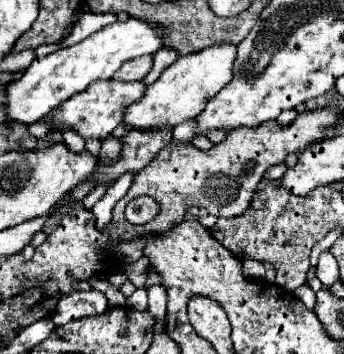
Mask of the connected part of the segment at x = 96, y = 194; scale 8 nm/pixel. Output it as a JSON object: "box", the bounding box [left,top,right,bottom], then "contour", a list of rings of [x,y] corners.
{"box":[81,183,113,209],"contour":[[[107,183],[107,185],[97,185],[97,187],[95,187],[95,189],[93,189],[93,191],[91,191],[85,199],[83,199],[83,203],[81,203],[81,205],[83,205],[85,209],[91,209],[91,207],[93,207],[93,205],[95,205],[95,203],[97,203],[103,195],[105,195],[105,191],[107,191],[111,185],[113,185],[113,183]]]}

